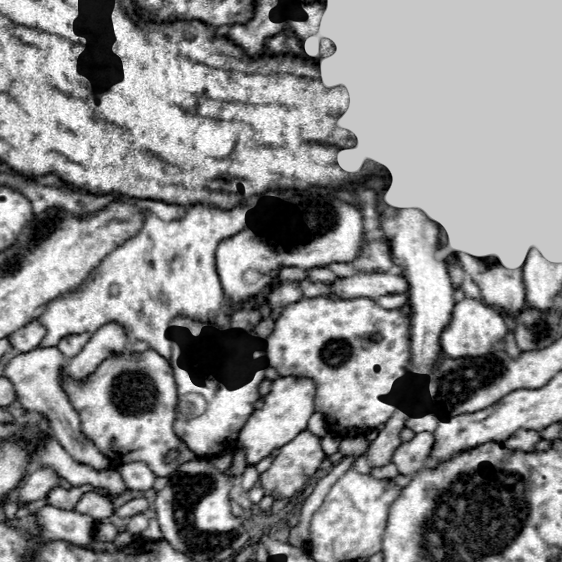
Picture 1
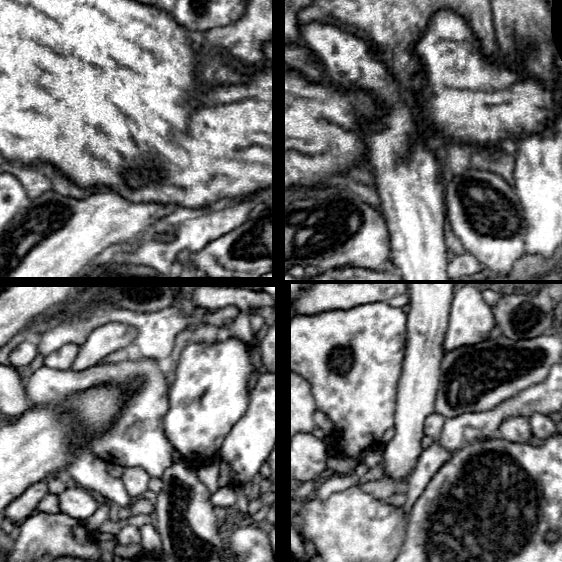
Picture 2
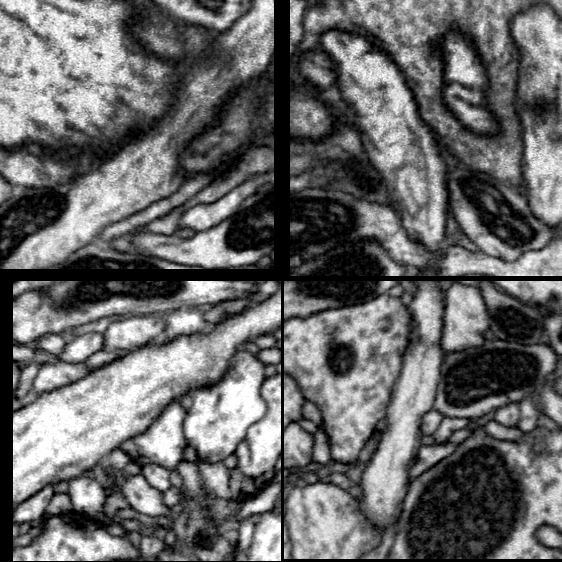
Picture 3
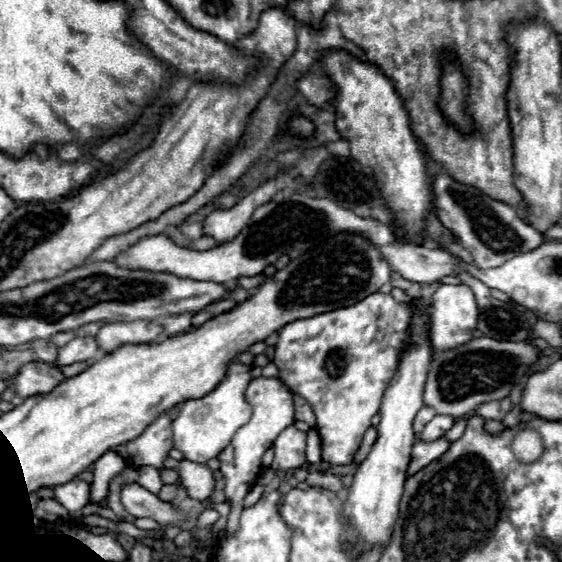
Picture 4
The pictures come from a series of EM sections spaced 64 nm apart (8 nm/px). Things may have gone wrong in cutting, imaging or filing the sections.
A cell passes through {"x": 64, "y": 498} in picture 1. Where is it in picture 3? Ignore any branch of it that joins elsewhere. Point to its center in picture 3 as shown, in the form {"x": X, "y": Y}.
{"x": 61, "y": 504}

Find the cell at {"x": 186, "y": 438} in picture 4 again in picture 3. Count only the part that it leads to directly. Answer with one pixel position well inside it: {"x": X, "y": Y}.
{"x": 214, "y": 434}

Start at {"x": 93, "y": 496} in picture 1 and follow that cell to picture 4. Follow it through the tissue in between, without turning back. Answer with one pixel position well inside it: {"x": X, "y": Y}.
{"x": 75, "y": 495}

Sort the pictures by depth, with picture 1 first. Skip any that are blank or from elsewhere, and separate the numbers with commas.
1, 2, 3, 4

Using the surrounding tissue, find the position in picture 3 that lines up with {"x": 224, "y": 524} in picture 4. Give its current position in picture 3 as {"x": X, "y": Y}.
{"x": 236, "y": 527}

